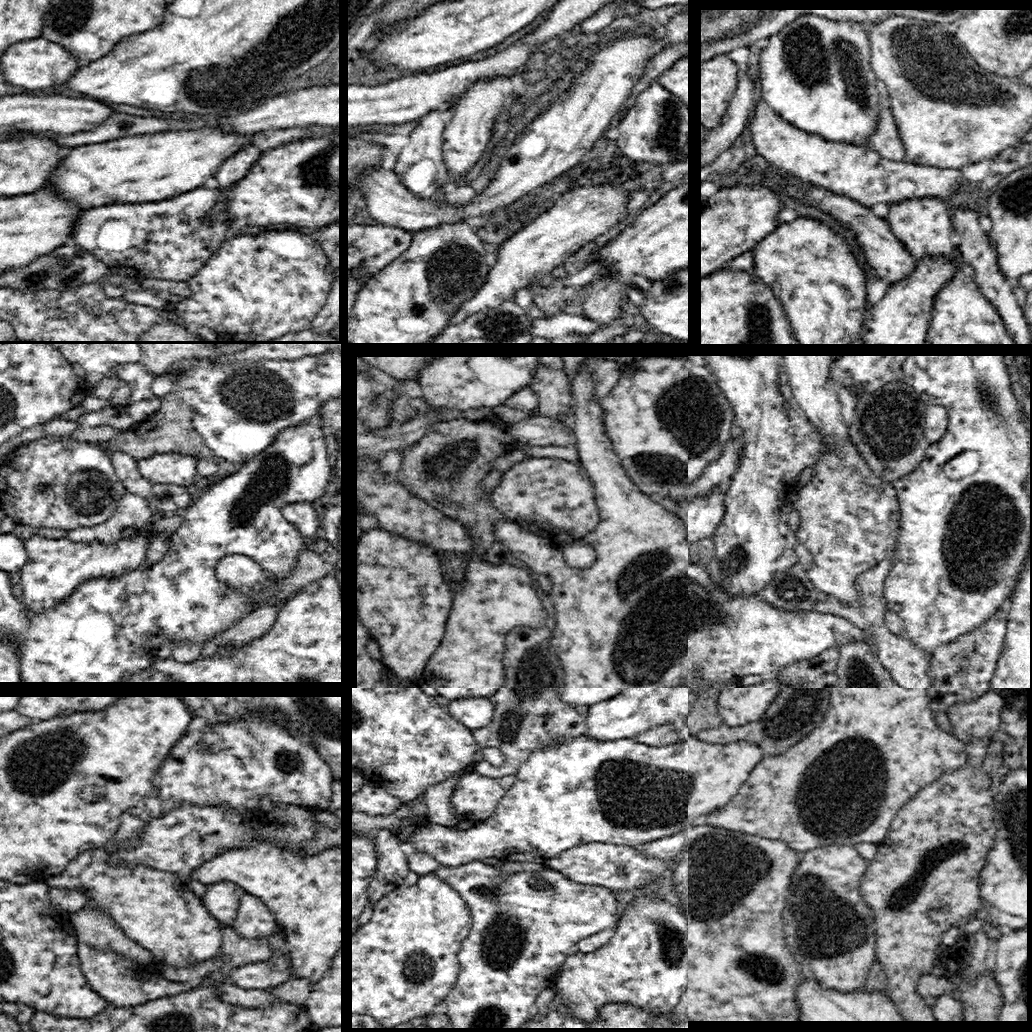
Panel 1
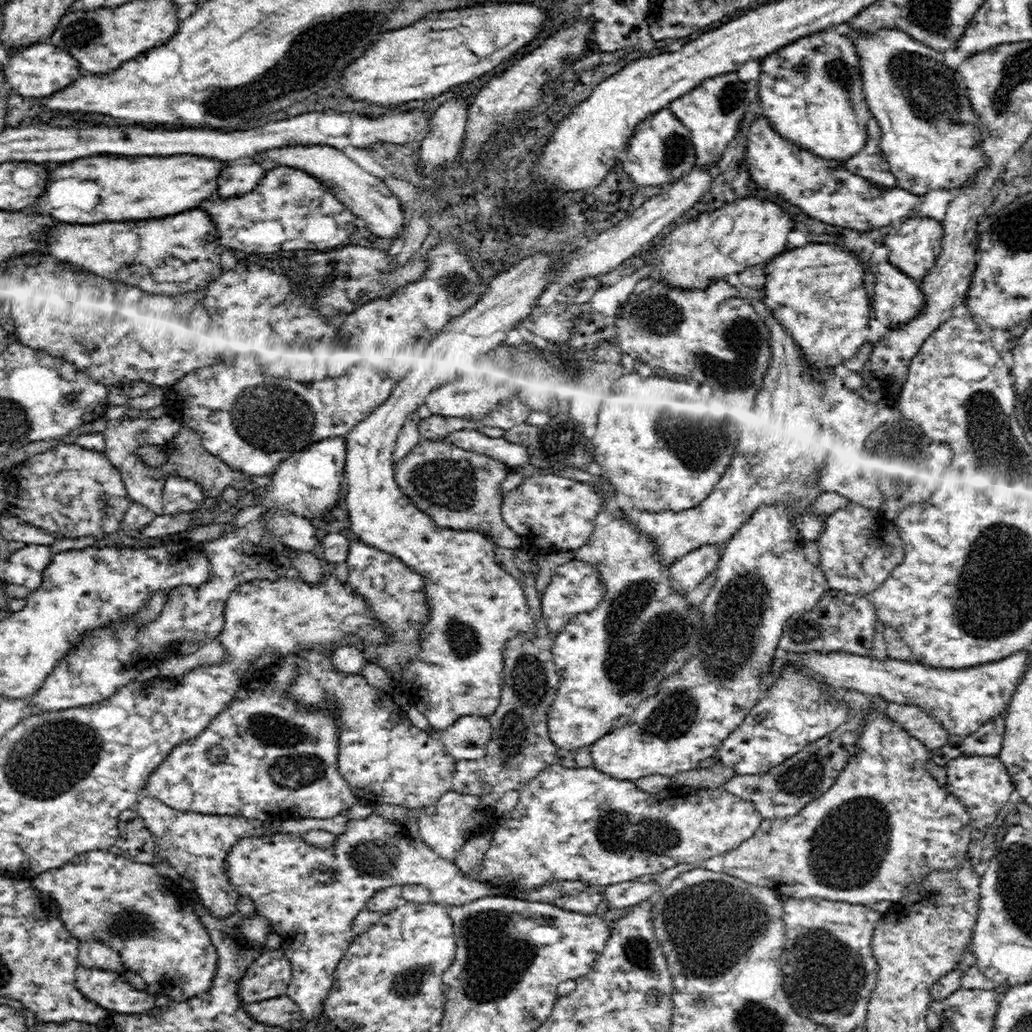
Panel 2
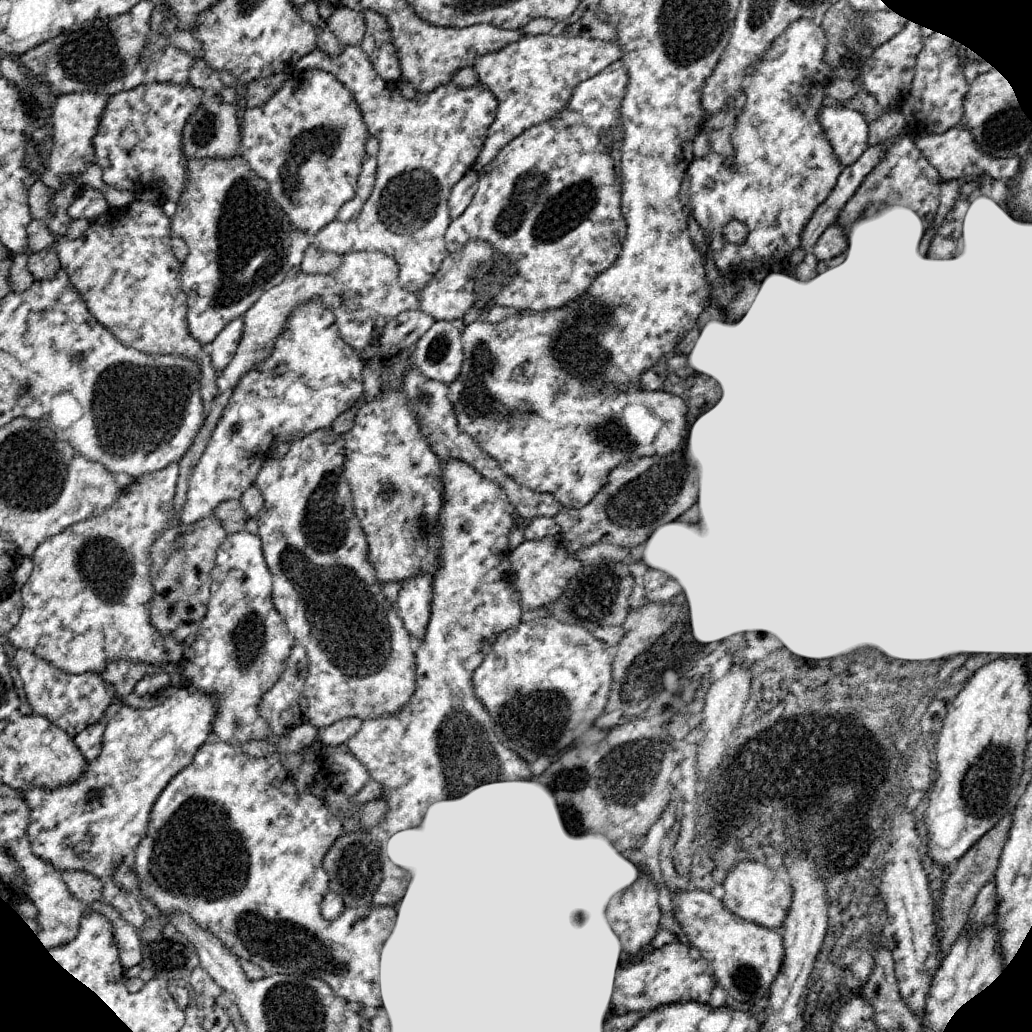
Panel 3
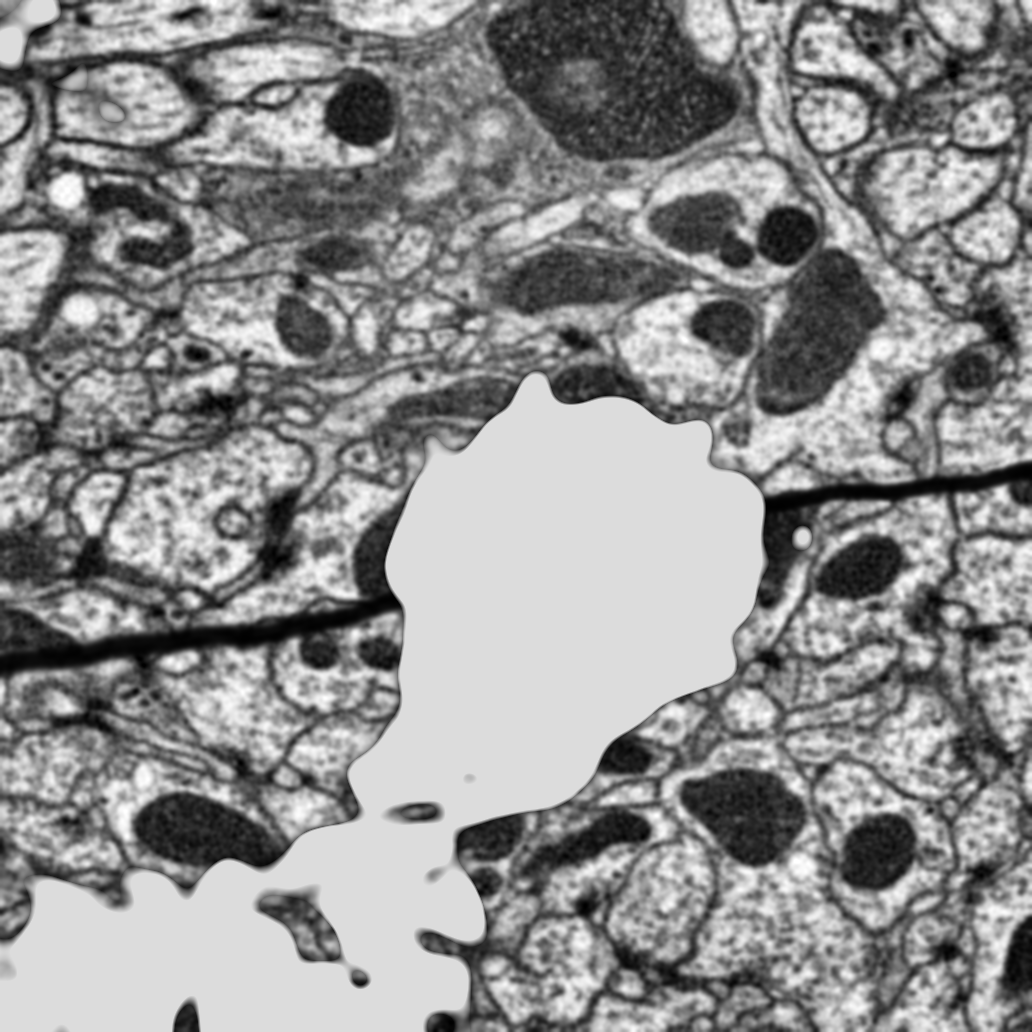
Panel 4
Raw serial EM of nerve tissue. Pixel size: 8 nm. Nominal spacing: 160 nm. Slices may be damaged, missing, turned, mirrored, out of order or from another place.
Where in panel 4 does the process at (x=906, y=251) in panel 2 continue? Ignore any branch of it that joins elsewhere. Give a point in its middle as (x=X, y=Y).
(x=989, y=123)

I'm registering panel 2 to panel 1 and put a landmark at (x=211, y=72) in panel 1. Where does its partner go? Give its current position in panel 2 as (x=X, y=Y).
(x=228, y=88)

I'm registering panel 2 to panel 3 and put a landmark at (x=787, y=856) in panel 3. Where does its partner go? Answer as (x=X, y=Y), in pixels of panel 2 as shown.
(x=611, y=139)

